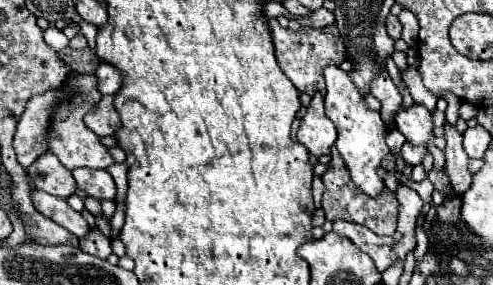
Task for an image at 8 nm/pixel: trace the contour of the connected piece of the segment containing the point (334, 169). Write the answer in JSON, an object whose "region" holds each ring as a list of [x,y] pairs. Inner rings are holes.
{"region":[[[336,147],[330,149],[330,165],[326,169],[326,173],[322,175],[322,183],[324,183],[324,195],[322,195],[322,209],[326,213],[328,221],[350,221],[350,223],[358,223],[368,227],[370,231],[374,231],[376,235],[392,235],[392,231],[396,229],[396,211],[398,211],[398,203],[396,203],[396,195],[386,189],[382,191],[378,197],[368,197],[364,195],[350,179],[348,167],[346,163],[340,159],[340,153]]]}

